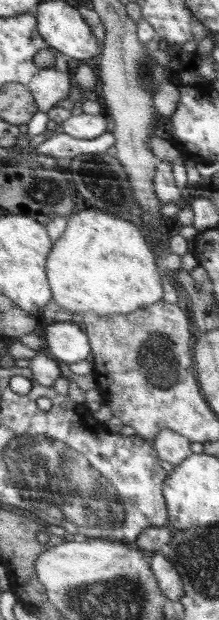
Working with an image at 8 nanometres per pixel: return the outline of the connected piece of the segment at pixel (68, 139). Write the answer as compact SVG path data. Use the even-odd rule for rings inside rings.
M109 129L98 138L76 138L71 134L57 131L48 135L48 139L36 148L37 152L44 152L56 158L74 158L80 154L104 153L115 144L115 135Z

